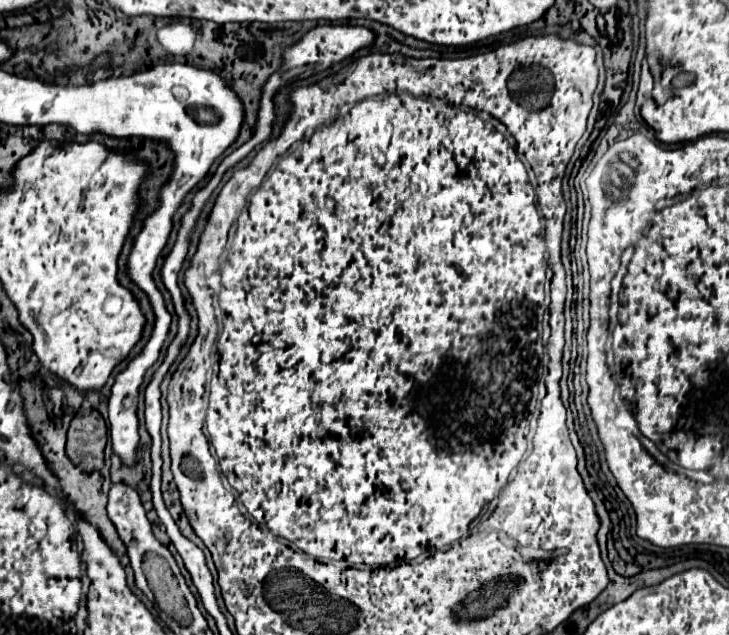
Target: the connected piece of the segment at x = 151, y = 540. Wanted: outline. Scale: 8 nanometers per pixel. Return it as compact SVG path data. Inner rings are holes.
M119 482L119 484L111 484L111 490L109 490L109 502L107 502L107 516L113 520L121 540L125 542L127 546L127 554L131 558L131 564L133 564L133 570L139 570L141 568L141 558L145 552L157 552L161 554L165 560L169 560L169 564L173 564L173 556L169 554L167 546L163 546L155 536L153 536L153 530L151 530L151 522L147 520L147 514L145 514L145 508L141 504L141 498L137 494L135 488L131 488L129 484L125 482Z

